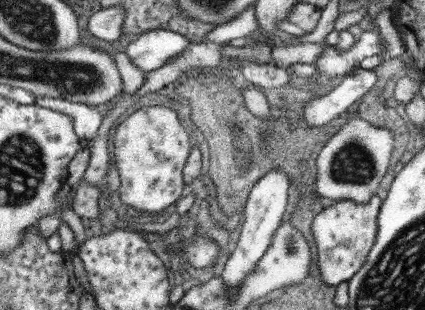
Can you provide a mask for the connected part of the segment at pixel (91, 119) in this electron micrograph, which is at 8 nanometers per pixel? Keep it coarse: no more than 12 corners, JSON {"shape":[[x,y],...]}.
{"shape":[[62,98],[36,105],[71,116],[84,142],[94,140],[106,122],[95,107]]}

